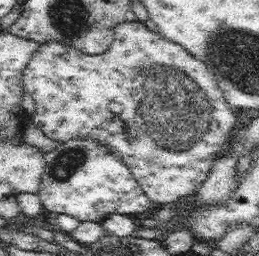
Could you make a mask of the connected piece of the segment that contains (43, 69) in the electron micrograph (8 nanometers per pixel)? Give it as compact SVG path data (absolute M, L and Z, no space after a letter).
M138 20L129 23L118 24L114 28L114 40L108 50L102 54L86 54L80 52L73 46L64 46L59 42L44 42L39 44L34 56L28 62L28 66L22 72L22 82L25 91L32 96L35 103L35 112L30 115L31 122L39 128L48 138L63 143L72 139L92 138L100 145L108 147L108 151L118 155L124 164L130 169L134 179L138 181L146 197L153 203L166 204L166 202L177 202L179 198L196 194L197 188L204 182L207 174L211 171L212 165L222 155L225 155L230 142L241 133L241 127L230 105L224 98L220 87L217 85L215 76L206 68L206 64L200 59L191 55L182 45L169 41L160 33L149 30L143 22Z

